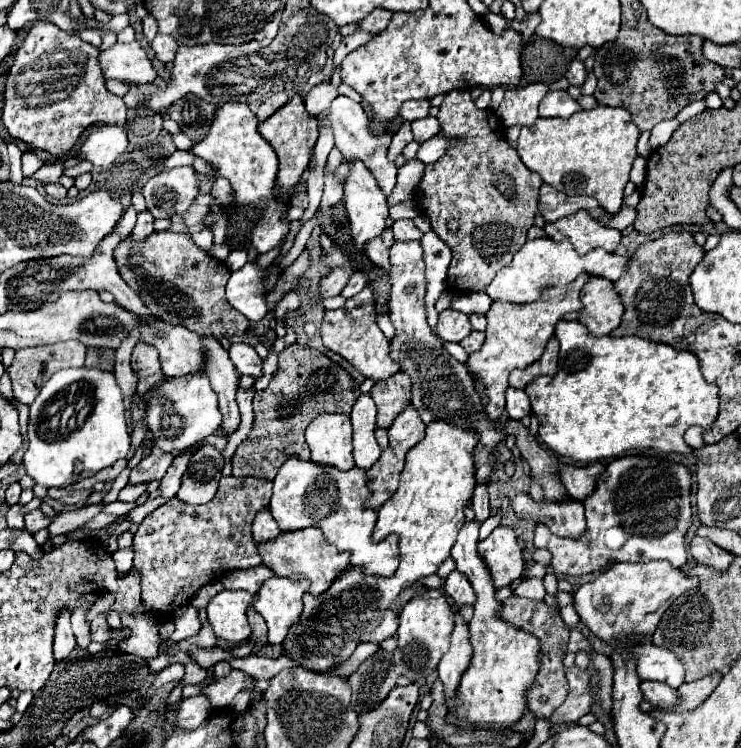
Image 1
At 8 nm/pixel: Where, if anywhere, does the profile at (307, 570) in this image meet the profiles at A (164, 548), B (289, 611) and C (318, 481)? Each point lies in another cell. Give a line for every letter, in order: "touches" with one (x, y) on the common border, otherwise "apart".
A: touches (258, 553)
B: touches (295, 579)
C: touches (324, 540)

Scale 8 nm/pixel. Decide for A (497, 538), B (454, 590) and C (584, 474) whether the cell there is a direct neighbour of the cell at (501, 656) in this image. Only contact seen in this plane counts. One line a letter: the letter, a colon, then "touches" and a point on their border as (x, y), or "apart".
A: touches (485, 565)
B: touches (470, 584)
C: apart

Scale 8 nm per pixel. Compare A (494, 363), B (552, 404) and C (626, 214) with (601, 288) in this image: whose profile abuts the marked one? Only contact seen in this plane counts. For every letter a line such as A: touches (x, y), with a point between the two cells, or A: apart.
A: touches (579, 293)
B: touches (590, 332)
C: apart

